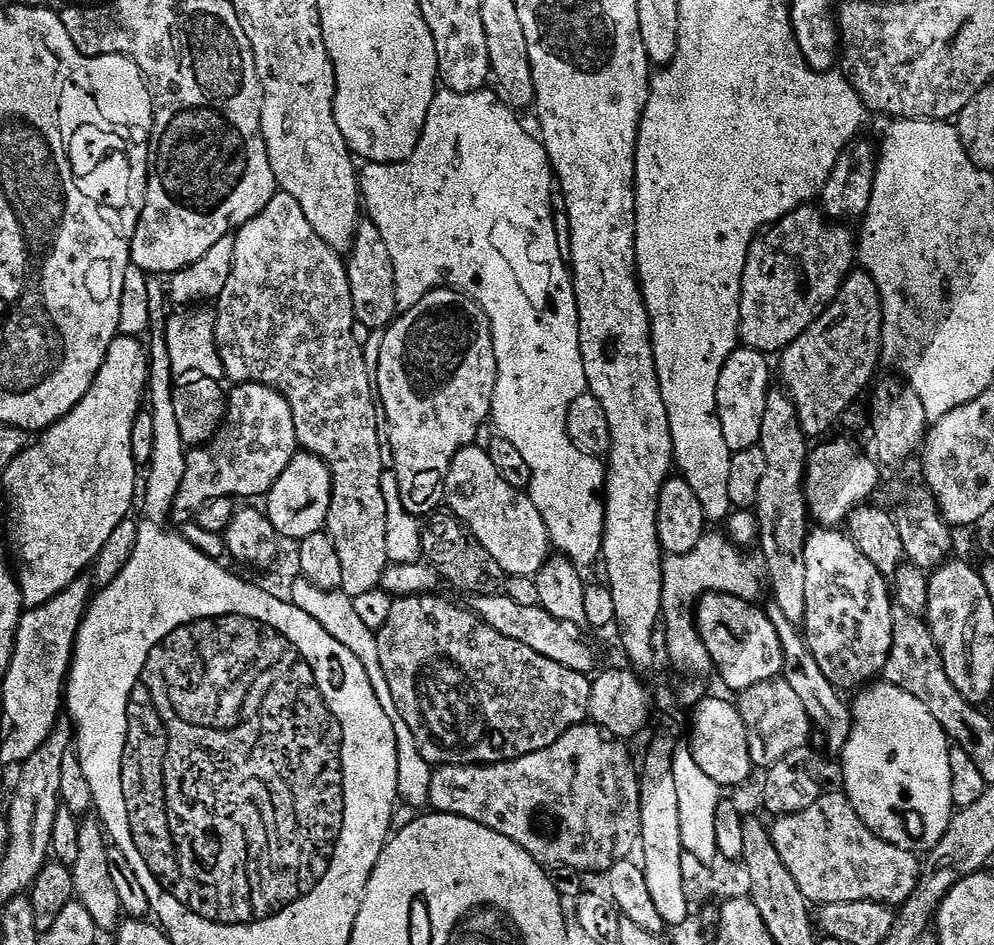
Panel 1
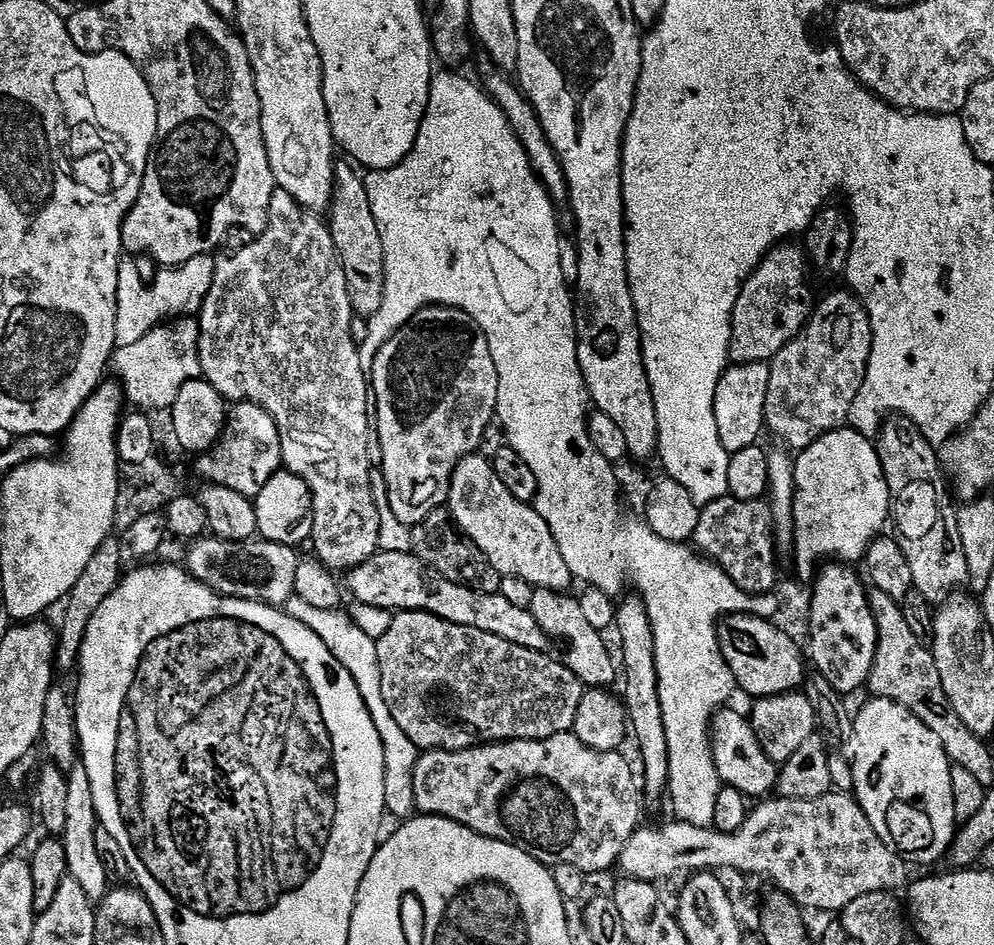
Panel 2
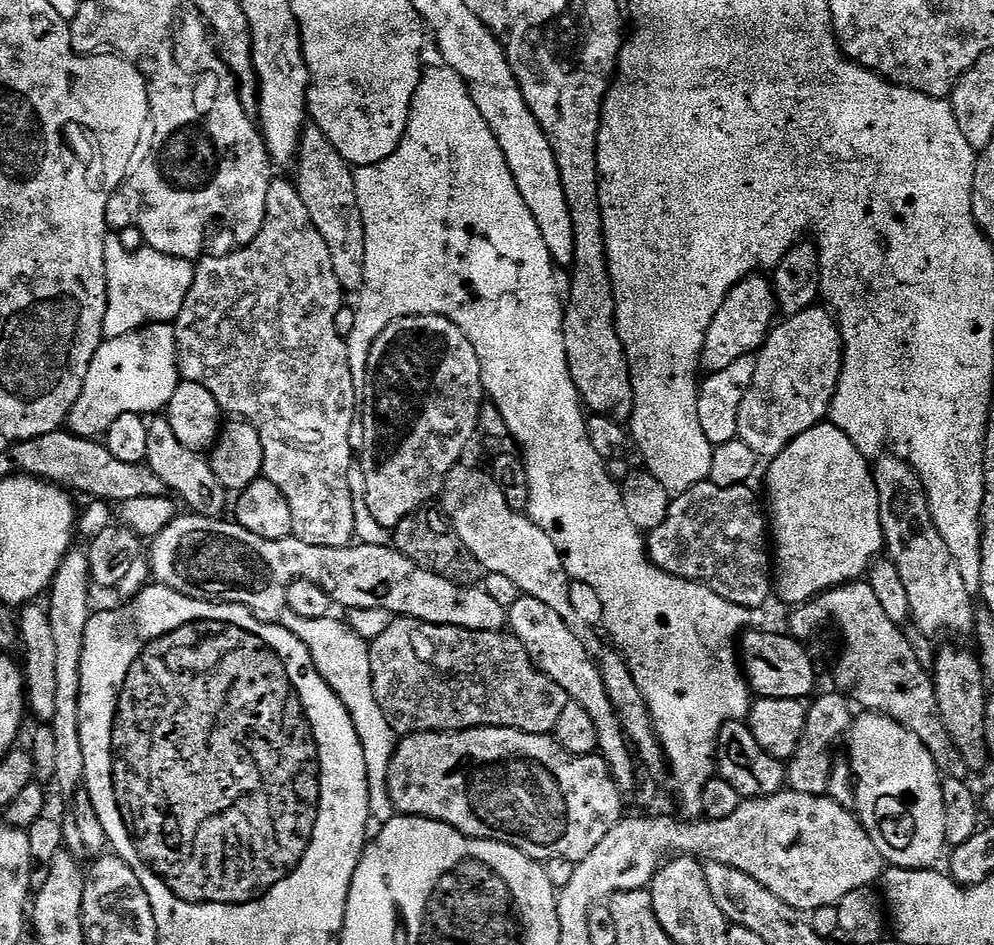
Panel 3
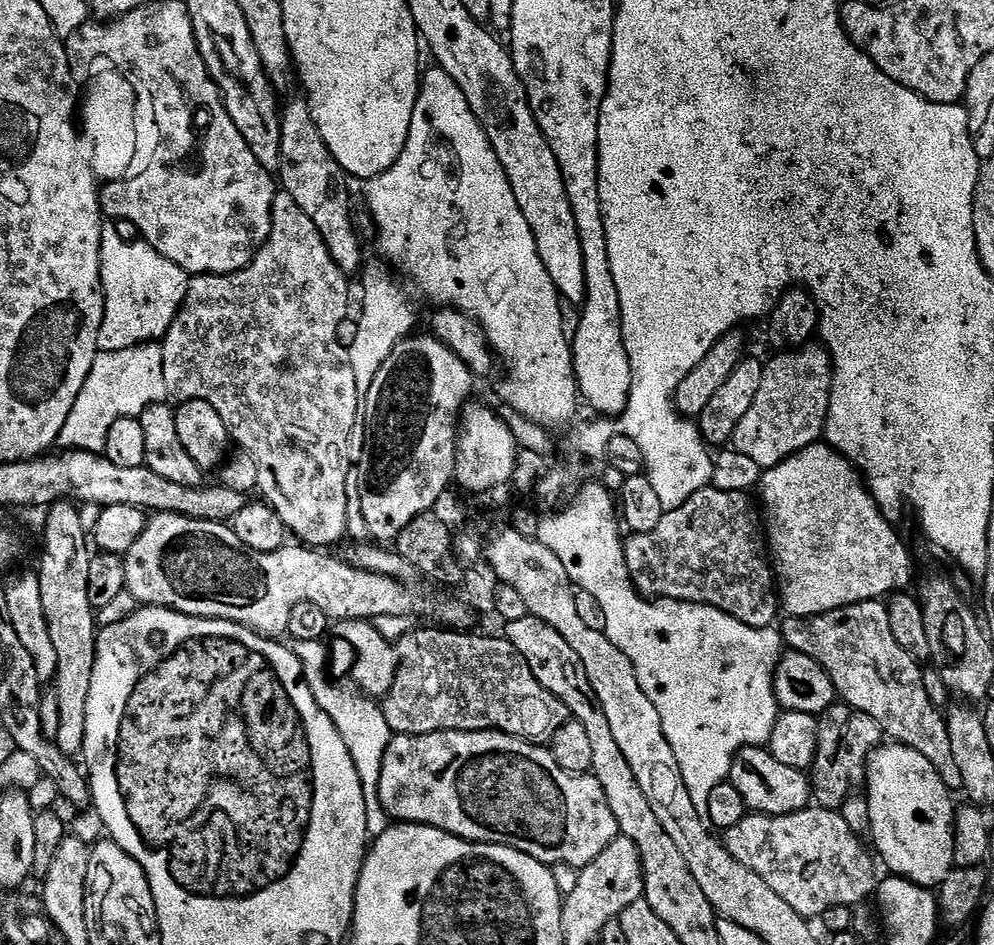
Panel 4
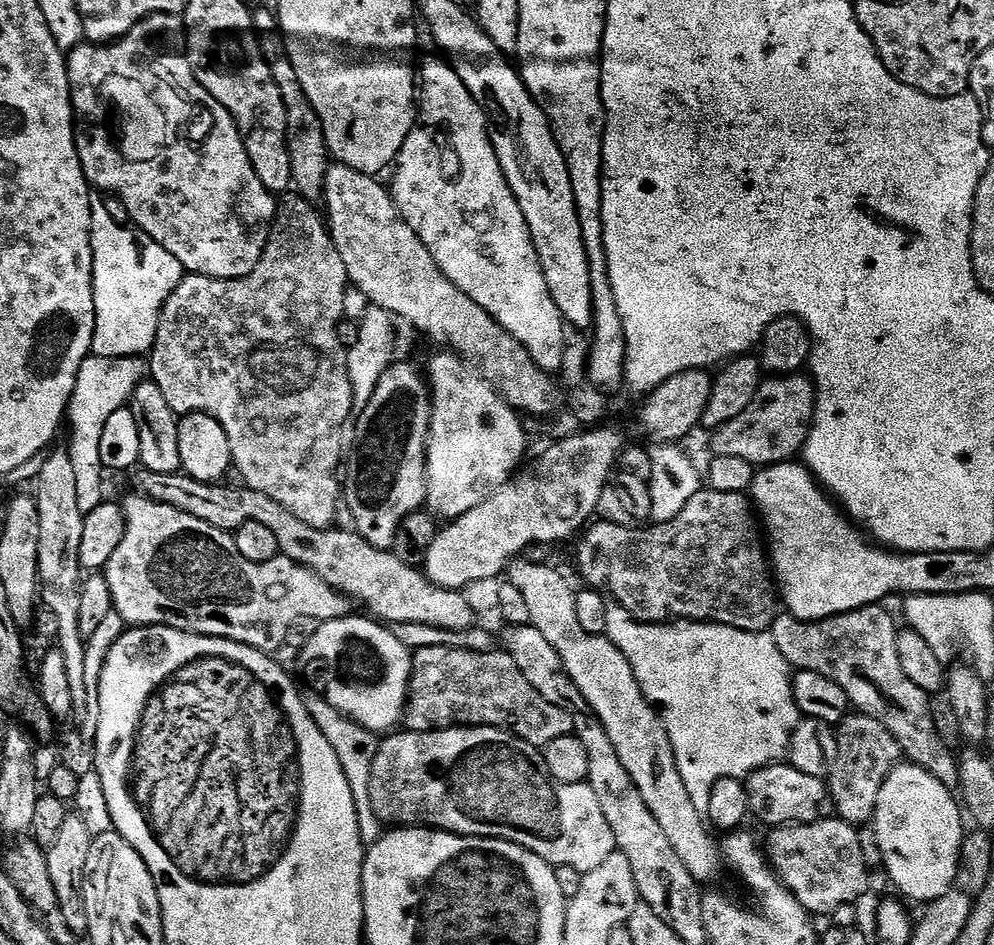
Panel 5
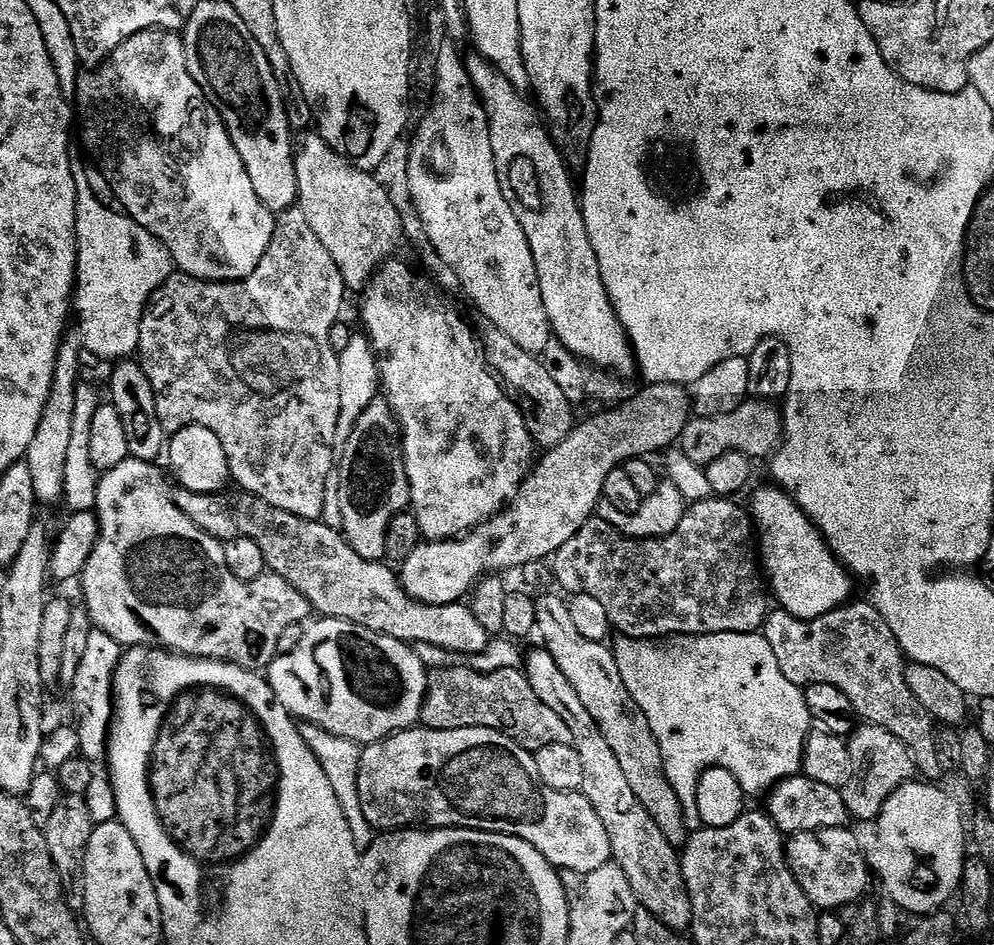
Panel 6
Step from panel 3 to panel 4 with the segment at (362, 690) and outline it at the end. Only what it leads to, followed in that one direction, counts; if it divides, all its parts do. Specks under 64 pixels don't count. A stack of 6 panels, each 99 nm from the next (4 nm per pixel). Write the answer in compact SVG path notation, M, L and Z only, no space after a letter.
M298 641L291 643L291 650L302 662L304 681L310 686L318 706L334 722L336 729L346 742L350 754L354 758L354 766L362 782L362 790L366 798L366 822L368 835L375 838L390 827L390 817L380 801L380 779L382 778L382 764L386 758L386 750L390 746L394 735L392 727L386 722L383 707L375 699L369 698L359 691L347 692L336 684L328 681L328 652L326 644L321 641Z

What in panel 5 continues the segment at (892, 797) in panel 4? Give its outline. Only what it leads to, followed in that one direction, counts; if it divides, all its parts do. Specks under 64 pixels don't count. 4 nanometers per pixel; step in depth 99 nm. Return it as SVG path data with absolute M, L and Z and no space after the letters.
M911 762L897 764L878 794L875 824L876 844L880 847L884 868L905 901L917 900L920 906L927 906L942 898L942 894L946 894L955 885L956 871L960 869L960 847L966 835L966 820L953 789L944 786L934 774Z

